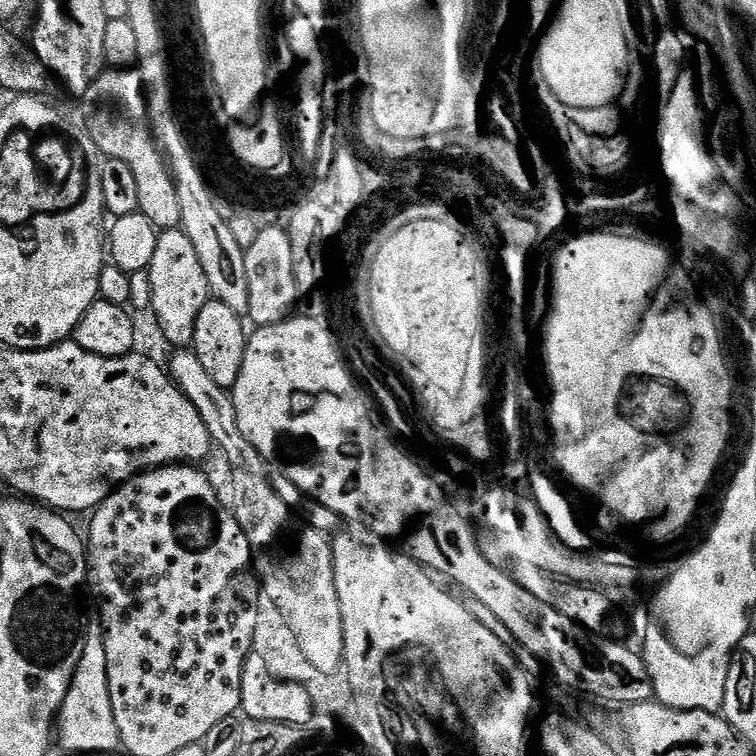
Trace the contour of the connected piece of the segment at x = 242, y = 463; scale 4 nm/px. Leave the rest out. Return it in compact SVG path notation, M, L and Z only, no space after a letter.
M176 350L166 363L166 371L172 381L190 398L194 410L202 414L206 430L210 430L210 441L218 452L230 460L233 471L233 488L230 493L230 508L236 521L242 526L252 547L254 571L263 595L270 597L274 605L286 618L298 649L317 670L339 673L344 663L344 631L342 610L338 606L338 590L334 586L332 546L323 532L309 528L278 498L272 489L269 465L242 438L238 430L238 418L229 389L218 386L206 374L202 362L191 350Z

